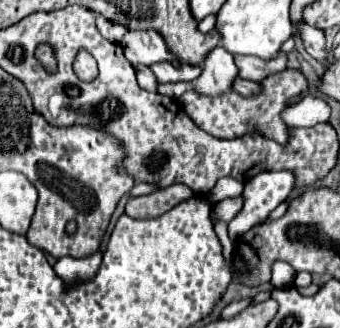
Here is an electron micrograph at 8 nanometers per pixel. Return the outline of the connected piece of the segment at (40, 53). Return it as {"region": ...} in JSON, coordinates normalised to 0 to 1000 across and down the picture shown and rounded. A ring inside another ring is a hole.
{"region":[[[121,131],[109,149],[103,149],[103,180],[126,198],[126,210],[138,223],[162,223],[168,216],[168,180],[162,180],[162,149],[138,131]]]}

